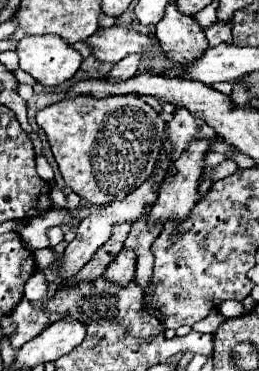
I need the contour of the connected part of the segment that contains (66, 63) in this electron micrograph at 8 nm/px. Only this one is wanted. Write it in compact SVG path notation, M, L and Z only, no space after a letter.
M53 34L25 36L17 44L17 54L19 68L45 86L59 86L73 78L83 60L77 50Z

